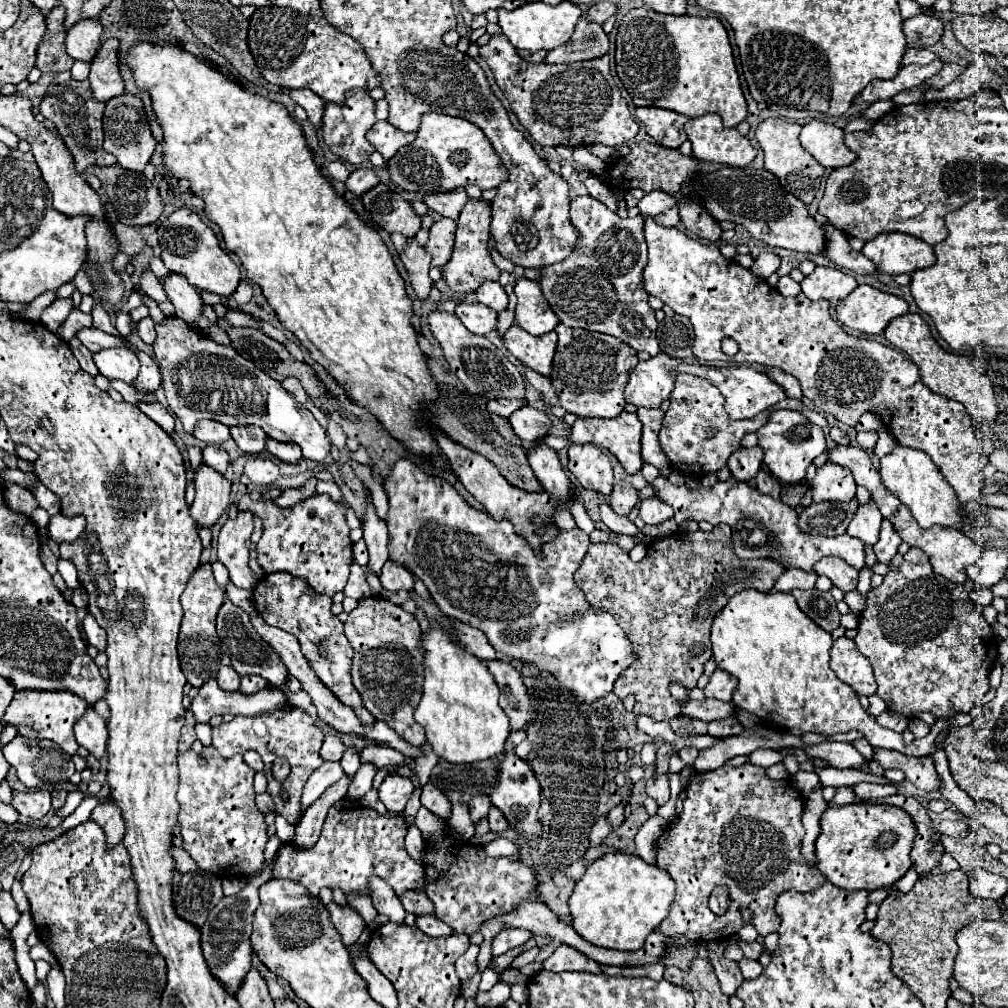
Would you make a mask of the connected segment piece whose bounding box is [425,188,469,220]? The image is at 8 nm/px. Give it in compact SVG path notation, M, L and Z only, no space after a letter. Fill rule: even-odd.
M461 188L461 190L453 190L453 192L447 192L447 194L437 194L437 196L425 196L425 204L439 212L441 216L447 216L447 218L453 218L457 220L459 218L459 212L463 210L463 204L467 204L469 196L467 192Z

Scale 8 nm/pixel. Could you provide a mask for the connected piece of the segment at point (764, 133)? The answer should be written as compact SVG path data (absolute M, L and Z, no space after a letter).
M769 118L757 126L755 140L765 154L765 168L779 178L781 186L787 192L791 192L795 198L803 200L803 204L811 204L811 200L815 198L815 194L819 190L825 170L819 162L813 160L813 156L809 152L803 150L803 146L799 144L799 138L797 138L799 132L801 132L801 124L785 122L783 118Z

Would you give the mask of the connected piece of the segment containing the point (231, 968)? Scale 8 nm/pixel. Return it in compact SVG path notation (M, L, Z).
M267 868L265 872L261 872L259 876L255 876L255 880L251 880L239 894L223 898L213 910L211 916L207 918L207 922L201 926L201 948L205 954L205 960L213 972L215 978L219 978L231 992L237 992L243 976L249 972L251 968L251 920L253 920L253 912L259 906L259 886L271 878L271 868Z

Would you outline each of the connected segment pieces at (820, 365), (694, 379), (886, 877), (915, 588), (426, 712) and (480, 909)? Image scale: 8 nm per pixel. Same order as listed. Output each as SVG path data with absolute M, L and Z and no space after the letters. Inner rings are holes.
M643 216L645 224L645 240L649 248L649 262L643 272L645 290L657 298L661 298L667 306L671 306L677 314L683 314L691 320L695 328L693 354L703 362L731 362L731 364L763 364L777 366L783 372L795 376L801 384L803 396L809 398L819 410L833 414L839 422L847 426L855 426L855 416L863 412L873 412L881 416L881 420L895 438L903 446L911 446L923 450L931 456L943 478L955 490L957 500L967 504L977 500L983 490L981 470L989 462L987 454L979 446L979 436L975 424L963 404L943 398L931 392L919 376L917 366L907 360L901 352L883 346L881 342L849 336L841 326L829 316L829 302L819 300L813 302L805 294L795 298L785 298L775 288L771 288L765 280L759 280L751 274L751 270L739 266L735 260L727 260L721 256L719 248L713 244L701 244L699 240L689 238L679 228L655 224L651 216ZM729 336L739 344L737 356L727 356L721 352L721 338Z
M681 372L675 378L675 390L671 394L671 406L663 418L659 442L675 470L681 470L685 476L701 478L709 472L717 472L719 468L723 468L727 464L731 452L735 452L735 448L741 446L741 438L749 432L757 432L759 426L763 426L767 422L767 418L773 410L799 411L803 406L801 400L786 398L777 406L772 406L755 418L731 420L731 416L727 416L727 412L723 408L723 396L719 394L719 390L715 386L711 386L711 382L707 382L699 376Z
M885 804L829 806L821 816L821 834L815 842L819 872L843 890L877 890L893 886L911 868L911 848L917 830L911 816Z
M911 548L897 570L889 570L883 584L869 592L867 606L859 616L859 634L855 642L859 652L873 664L877 696L885 700L889 710L905 716L913 712L931 712L935 718L945 718L959 710L971 712L975 702L987 692L989 670L997 658L997 638L985 622L981 608L969 598L963 584L953 584L935 574L929 558L919 548Z
M439 624L423 634L423 648L427 652L425 684L415 720L425 728L433 752L453 764L473 764L503 754L509 720L499 708L499 688L485 662L455 644Z
M451 836L445 838L433 838L433 850L427 850L425 854L425 874L427 874L427 888L425 894L435 904L435 916L449 924L455 932L473 934L479 930L479 926L497 914L505 914L515 908L515 904L521 904L523 900L535 900L535 870L525 866L523 862L515 858L489 858L485 856L481 846L461 844L461 850L457 850L457 842Z

